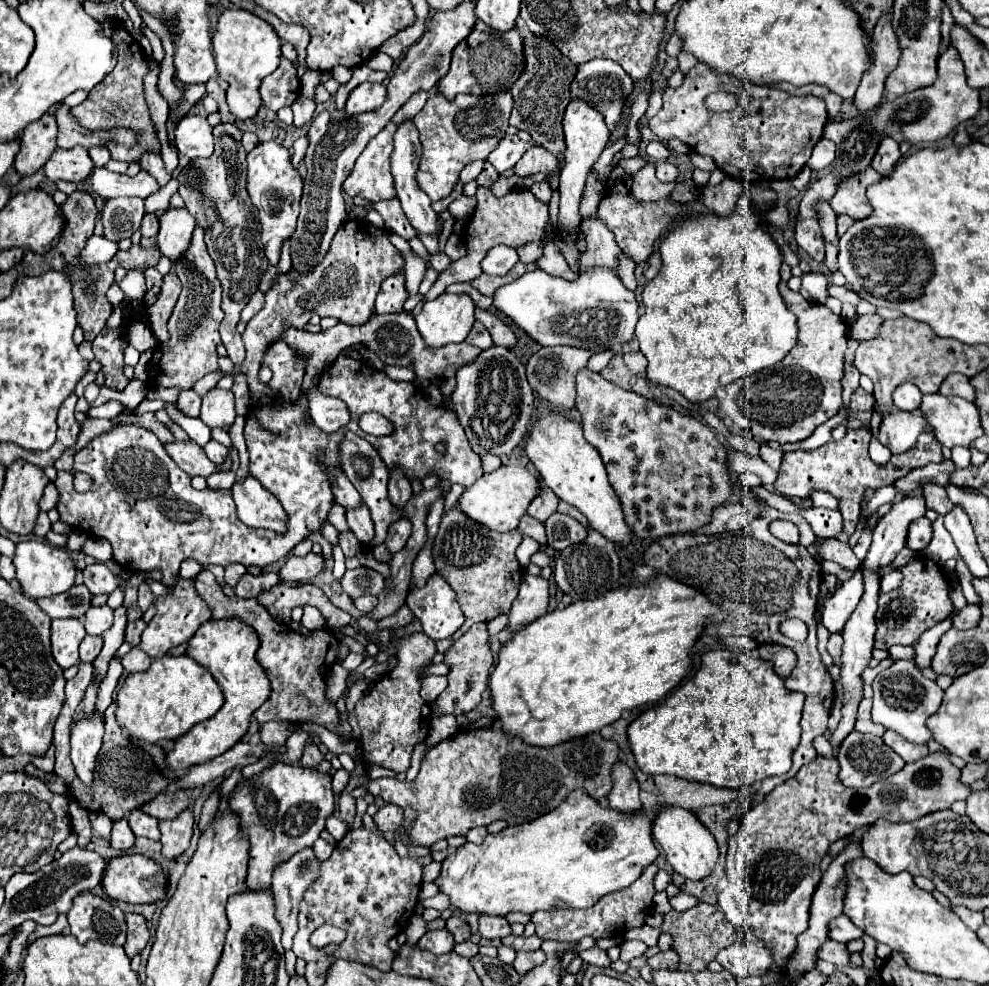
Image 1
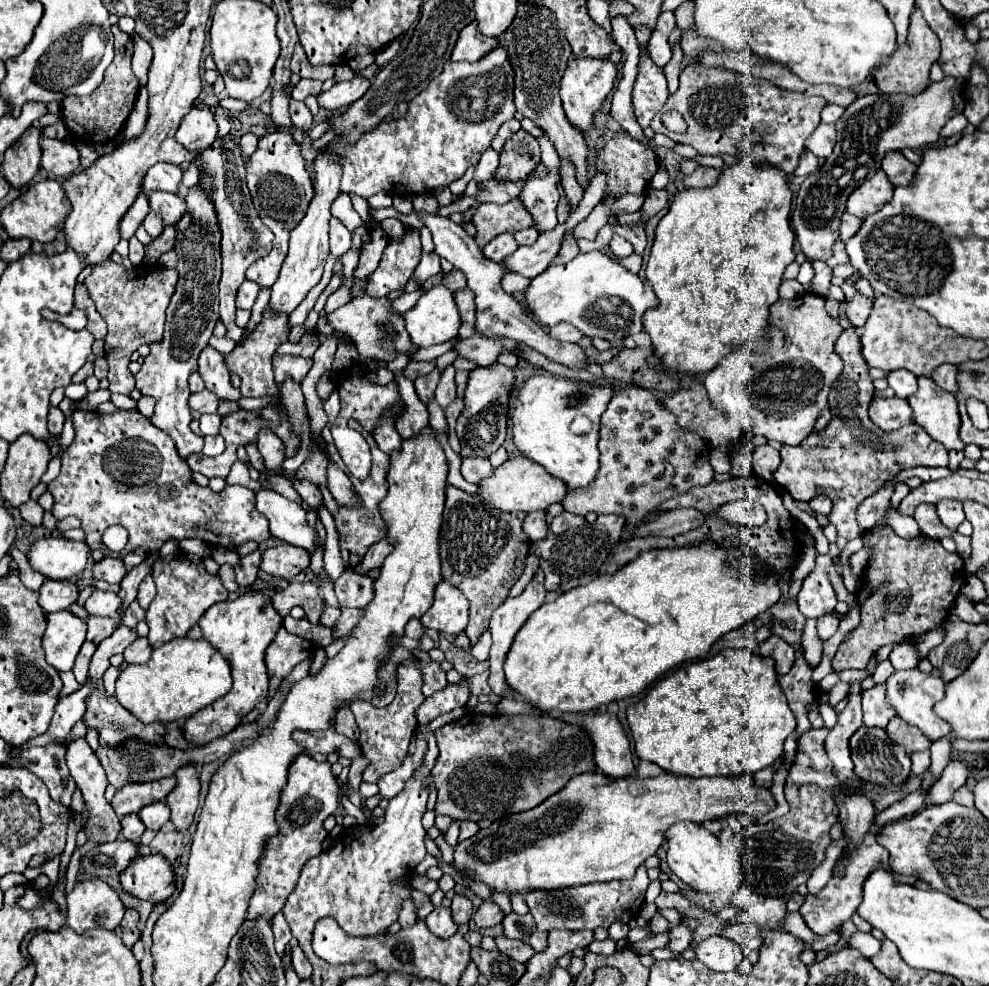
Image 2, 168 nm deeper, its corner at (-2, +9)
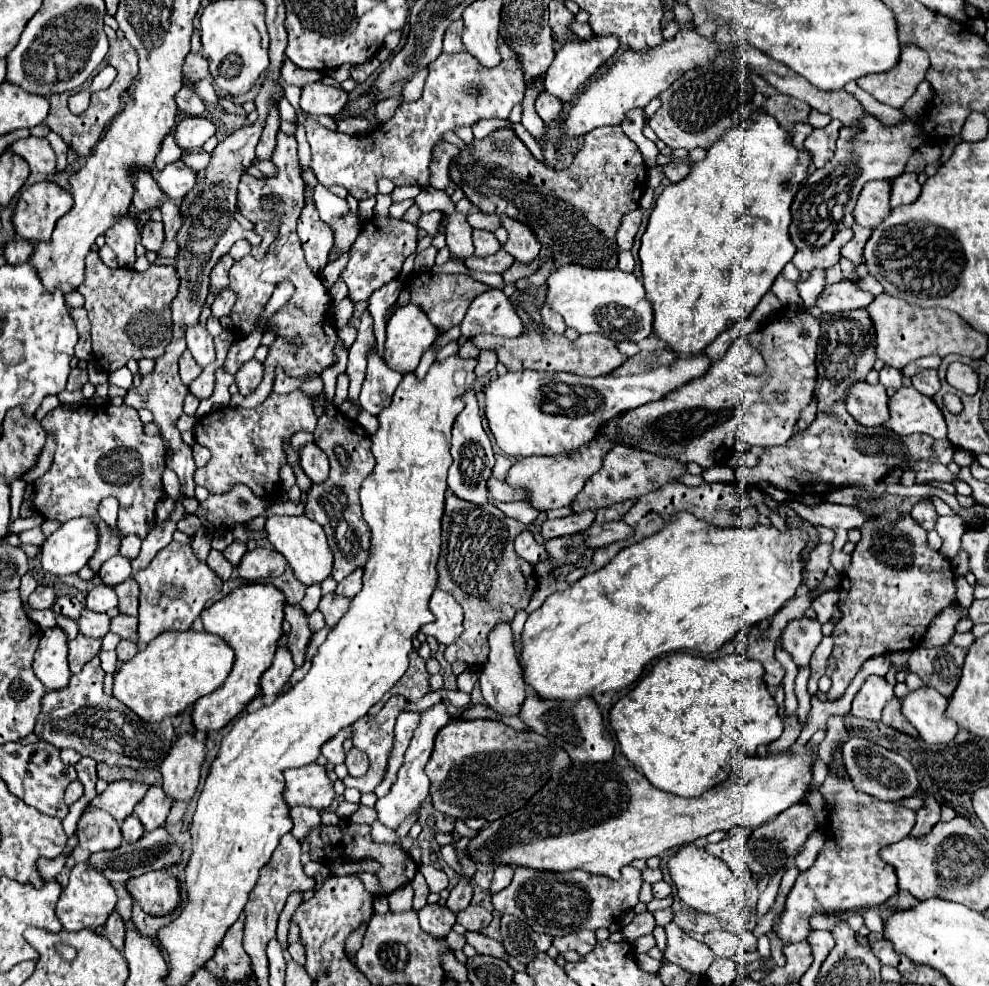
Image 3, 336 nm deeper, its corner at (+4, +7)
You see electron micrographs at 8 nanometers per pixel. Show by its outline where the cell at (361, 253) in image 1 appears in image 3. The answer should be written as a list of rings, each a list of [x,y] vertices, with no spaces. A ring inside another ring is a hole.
[[[257,359],[243,363],[243,367],[235,375],[235,381],[239,385],[239,393],[241,395],[253,393],[257,389],[257,385],[261,383],[261,377],[263,377],[263,365]]]

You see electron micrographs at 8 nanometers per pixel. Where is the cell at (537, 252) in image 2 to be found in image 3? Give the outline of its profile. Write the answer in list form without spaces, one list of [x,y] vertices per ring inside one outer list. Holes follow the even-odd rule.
[[[497,251],[491,257],[475,257],[471,255],[465,261],[469,271],[485,271],[485,273],[503,273],[505,269],[509,269],[513,265],[511,255],[507,255],[505,251]]]

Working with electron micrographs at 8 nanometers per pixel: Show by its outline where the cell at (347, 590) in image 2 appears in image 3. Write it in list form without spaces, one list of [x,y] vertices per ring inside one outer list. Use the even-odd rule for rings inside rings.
[[[329,593],[321,599],[319,603],[319,611],[323,613],[325,617],[325,625],[327,627],[335,627],[339,623],[339,619],[343,617],[343,613],[347,613],[347,607],[349,607],[351,599],[343,599],[335,593]]]

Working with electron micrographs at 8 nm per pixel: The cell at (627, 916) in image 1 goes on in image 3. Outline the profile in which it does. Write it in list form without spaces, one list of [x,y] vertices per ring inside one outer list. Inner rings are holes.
[[[627,865],[619,881],[605,875],[589,875],[583,869],[575,871],[537,871],[529,867],[515,867],[509,887],[493,895],[493,907],[501,913],[523,919],[537,933],[563,937],[581,929],[609,927],[617,917],[639,903],[639,889],[643,885],[641,871]]]

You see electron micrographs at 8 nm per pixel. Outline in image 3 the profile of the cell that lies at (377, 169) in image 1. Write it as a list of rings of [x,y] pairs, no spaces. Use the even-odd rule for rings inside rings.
[[[501,41],[501,63],[493,71],[479,67],[471,55],[461,53],[441,53],[431,65],[429,75],[423,87],[423,95],[415,103],[403,103],[397,113],[387,121],[369,131],[367,135],[345,135],[333,133],[319,125],[315,119],[309,119],[301,109],[297,111],[297,125],[303,125],[307,131],[307,141],[311,145],[313,161],[311,167],[321,185],[341,185],[355,199],[368,199],[369,189],[377,187],[379,177],[391,179],[397,187],[401,185],[429,185],[429,163],[431,151],[445,131],[455,127],[471,127],[479,119],[507,119],[515,103],[521,103],[525,93],[525,79],[521,69],[521,59],[511,47]]]

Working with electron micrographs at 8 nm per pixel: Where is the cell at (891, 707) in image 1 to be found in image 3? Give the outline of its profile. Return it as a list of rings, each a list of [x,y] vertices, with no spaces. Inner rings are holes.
[[[929,687],[911,691],[901,699],[903,715],[915,725],[927,743],[951,743],[957,735],[957,723],[945,719],[947,705],[949,701]]]

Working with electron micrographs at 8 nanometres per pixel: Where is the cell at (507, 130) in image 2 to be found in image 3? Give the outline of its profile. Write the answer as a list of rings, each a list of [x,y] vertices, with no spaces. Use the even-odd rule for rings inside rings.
[[[481,119],[471,129],[473,129],[475,139],[483,139],[483,137],[487,137],[491,131],[495,131],[499,127],[511,127],[511,123],[509,121],[501,121],[501,119],[485,119],[485,121]]]

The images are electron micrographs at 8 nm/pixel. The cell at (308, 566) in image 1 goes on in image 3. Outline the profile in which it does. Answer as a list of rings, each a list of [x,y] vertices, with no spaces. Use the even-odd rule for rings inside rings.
[[[255,547],[243,555],[237,565],[237,575],[247,581],[267,581],[269,577],[279,577],[287,569],[287,561],[275,549]]]

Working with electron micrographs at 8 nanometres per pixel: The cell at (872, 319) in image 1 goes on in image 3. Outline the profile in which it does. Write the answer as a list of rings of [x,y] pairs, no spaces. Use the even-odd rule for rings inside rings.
[[[839,281],[833,285],[825,285],[823,293],[817,299],[817,307],[823,313],[835,313],[835,311],[867,307],[873,299],[875,295],[871,295],[869,291],[861,291],[849,281]]]

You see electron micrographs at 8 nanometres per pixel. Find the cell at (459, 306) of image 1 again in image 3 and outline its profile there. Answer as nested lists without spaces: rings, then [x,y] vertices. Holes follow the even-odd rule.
[[[405,305],[387,321],[387,341],[383,361],[397,373],[415,371],[423,351],[437,339],[437,329],[427,315],[415,307]]]

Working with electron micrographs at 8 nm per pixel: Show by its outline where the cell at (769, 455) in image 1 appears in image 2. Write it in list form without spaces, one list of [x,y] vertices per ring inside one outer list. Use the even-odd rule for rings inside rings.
[[[761,445],[753,451],[753,471],[767,479],[767,481],[773,481],[773,471],[777,469],[779,465],[779,451],[773,449],[771,445]]]

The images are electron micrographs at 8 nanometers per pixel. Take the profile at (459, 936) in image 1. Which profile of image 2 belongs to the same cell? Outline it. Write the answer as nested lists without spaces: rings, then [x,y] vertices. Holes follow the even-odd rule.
[[[455,895],[453,901],[451,901],[451,913],[453,913],[453,921],[457,925],[465,925],[473,917],[473,905],[471,905],[471,901],[467,897]]]

